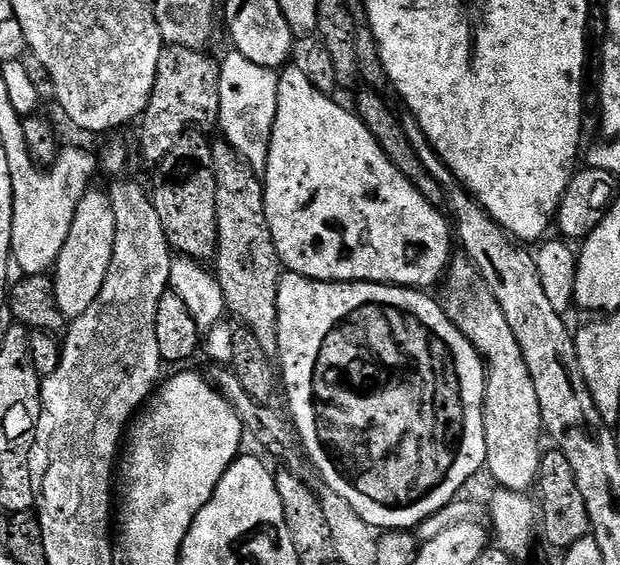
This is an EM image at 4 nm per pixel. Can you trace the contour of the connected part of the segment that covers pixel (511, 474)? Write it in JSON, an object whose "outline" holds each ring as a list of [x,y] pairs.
{"outline":[[[464,254],[454,255],[449,261],[449,270],[443,277],[443,287],[440,289],[439,295],[440,303],[443,305],[447,318],[451,318],[458,330],[464,334],[471,342],[471,346],[475,346],[475,350],[481,355],[482,360],[485,361],[485,445],[487,446],[487,454],[485,455],[485,463],[487,465],[487,472],[497,479],[496,483],[502,488],[511,490],[512,492],[528,493],[530,489],[537,483],[537,475],[539,474],[539,462],[543,455],[543,447],[541,448],[541,436],[543,440],[543,429],[541,426],[541,411],[539,410],[539,398],[535,398],[535,382],[531,382],[531,370],[527,370],[527,362],[523,362],[523,350],[519,346],[519,342],[515,342],[515,334],[511,330],[511,325],[507,323],[507,317],[503,315],[503,309],[499,307],[499,302],[495,302],[495,294],[491,294],[491,286],[487,286],[487,282],[479,274],[479,270],[474,264],[469,261],[468,256]]]}

